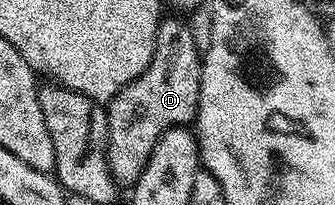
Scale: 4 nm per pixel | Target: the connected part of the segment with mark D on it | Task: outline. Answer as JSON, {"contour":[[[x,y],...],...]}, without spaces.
{"contour":[[[163,16],[148,67],[106,105],[110,171],[119,186],[130,187],[140,179],[164,131],[189,126],[198,116],[202,78],[200,45],[198,49],[193,31],[178,17],[181,16]]]}

